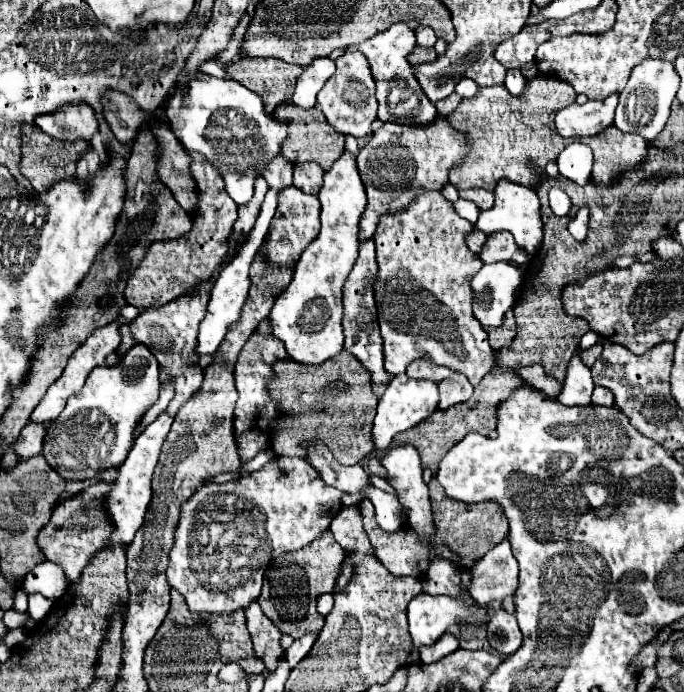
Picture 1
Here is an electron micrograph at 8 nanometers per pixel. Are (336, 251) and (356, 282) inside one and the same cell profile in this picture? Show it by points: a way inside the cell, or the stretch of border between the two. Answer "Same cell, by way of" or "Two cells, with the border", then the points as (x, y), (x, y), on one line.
Two cells, with the border (344, 350), (345, 334), (344, 325), (342, 324), (344, 315), (342, 288), (357, 260), (360, 242)

